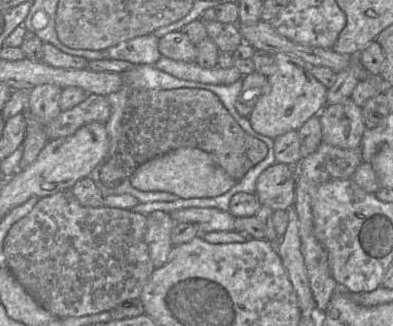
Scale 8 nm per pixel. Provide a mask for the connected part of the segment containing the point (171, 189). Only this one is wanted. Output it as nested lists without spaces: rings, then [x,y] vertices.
[[[191,147],[179,148],[143,163],[129,177],[129,181],[140,191],[164,191],[182,199],[217,197],[237,183],[214,162],[210,154]]]

